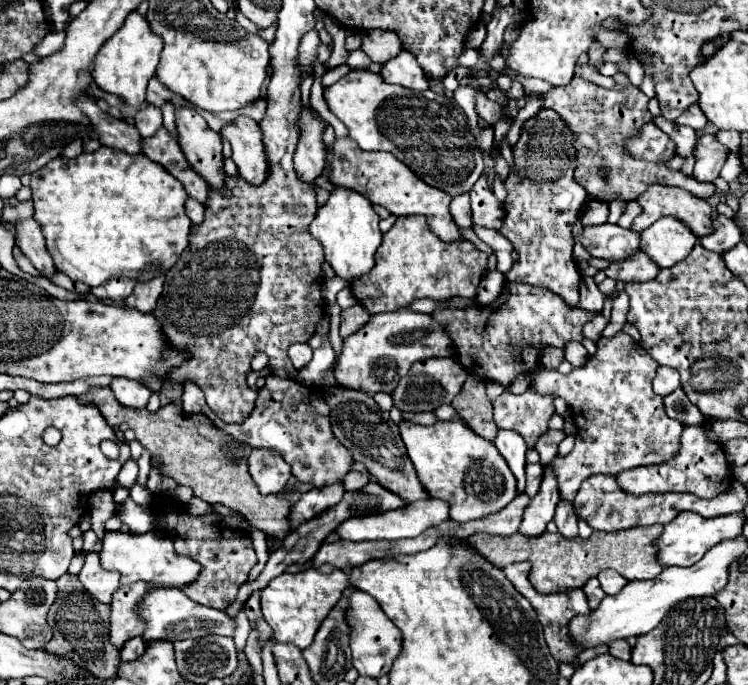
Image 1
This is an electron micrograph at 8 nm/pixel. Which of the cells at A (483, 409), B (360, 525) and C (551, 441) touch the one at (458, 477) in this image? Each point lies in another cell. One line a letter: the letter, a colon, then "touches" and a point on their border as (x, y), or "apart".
A: touches (475, 432)
B: touches (444, 501)
C: apart

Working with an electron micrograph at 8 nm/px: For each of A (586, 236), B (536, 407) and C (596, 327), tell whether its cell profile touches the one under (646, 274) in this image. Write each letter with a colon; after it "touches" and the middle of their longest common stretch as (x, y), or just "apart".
A: touches (624, 258)
B: apart
C: apart

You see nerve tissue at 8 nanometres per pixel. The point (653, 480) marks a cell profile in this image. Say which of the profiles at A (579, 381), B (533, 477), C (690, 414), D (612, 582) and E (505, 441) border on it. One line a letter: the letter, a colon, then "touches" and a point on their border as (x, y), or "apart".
A: touches (660, 462)
B: apart
C: touches (693, 425)
D: apart
E: apart

